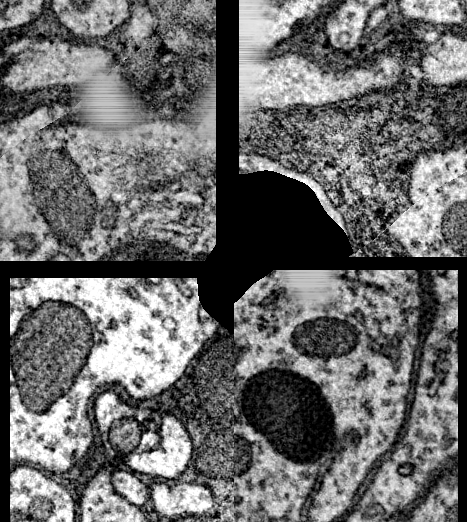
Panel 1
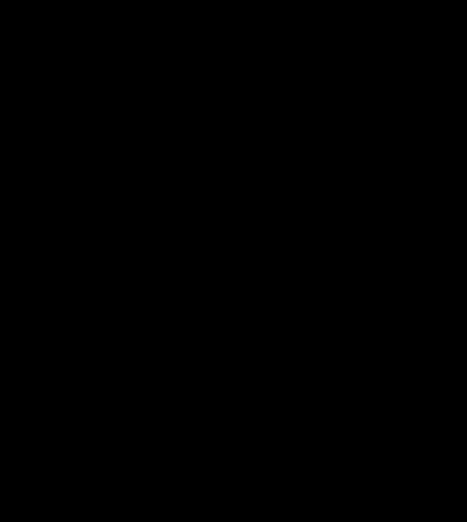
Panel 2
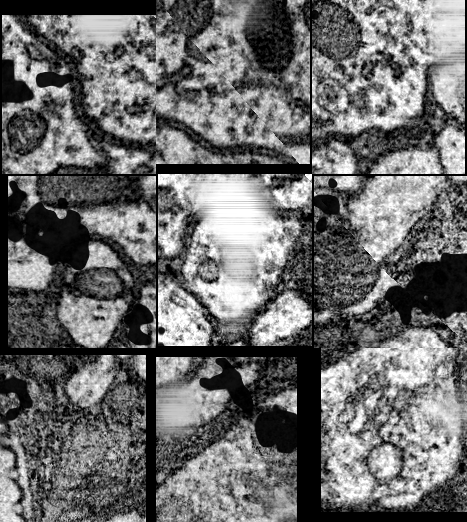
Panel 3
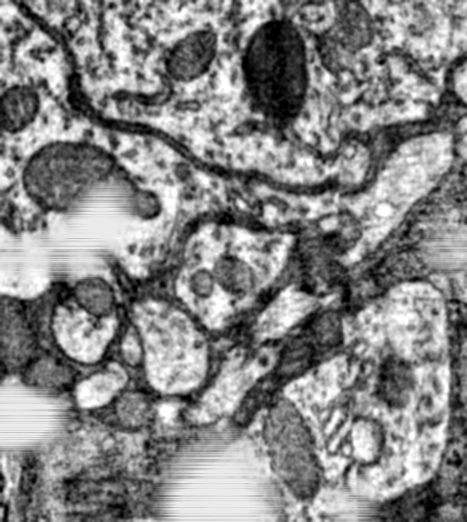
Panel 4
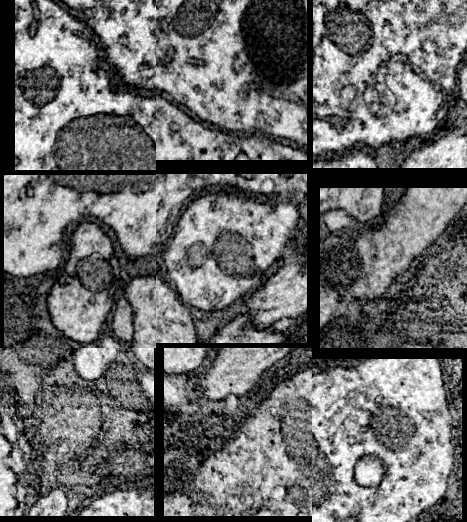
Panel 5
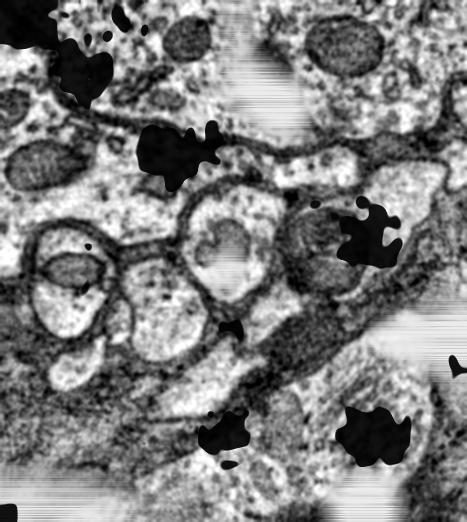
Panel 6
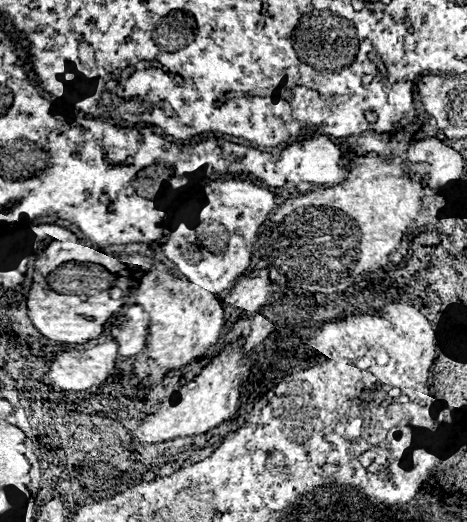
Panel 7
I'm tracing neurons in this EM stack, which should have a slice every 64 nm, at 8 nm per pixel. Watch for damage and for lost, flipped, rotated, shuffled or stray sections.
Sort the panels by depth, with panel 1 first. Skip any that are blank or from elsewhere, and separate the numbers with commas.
1, 5, 4, 3, 6, 7

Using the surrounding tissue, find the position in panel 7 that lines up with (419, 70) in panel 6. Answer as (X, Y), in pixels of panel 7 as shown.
(390, 67)

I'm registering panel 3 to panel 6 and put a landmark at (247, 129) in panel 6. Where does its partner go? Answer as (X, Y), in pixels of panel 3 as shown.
(259, 132)

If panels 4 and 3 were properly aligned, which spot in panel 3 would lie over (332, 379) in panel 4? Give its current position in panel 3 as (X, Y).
(348, 376)

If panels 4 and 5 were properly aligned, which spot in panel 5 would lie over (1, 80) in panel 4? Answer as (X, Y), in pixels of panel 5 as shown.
(21, 62)

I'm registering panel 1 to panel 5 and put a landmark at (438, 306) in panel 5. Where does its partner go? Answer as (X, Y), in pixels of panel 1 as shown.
(370, 148)

